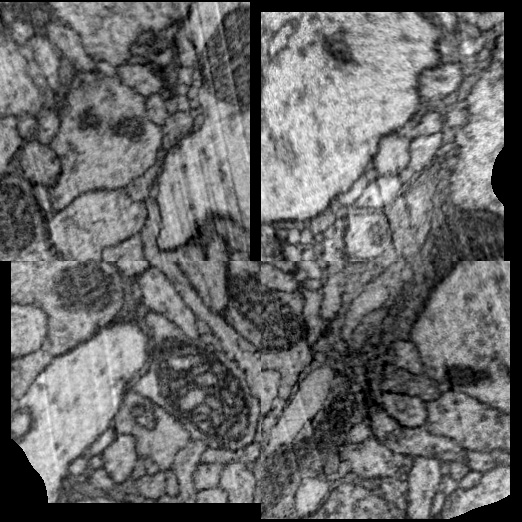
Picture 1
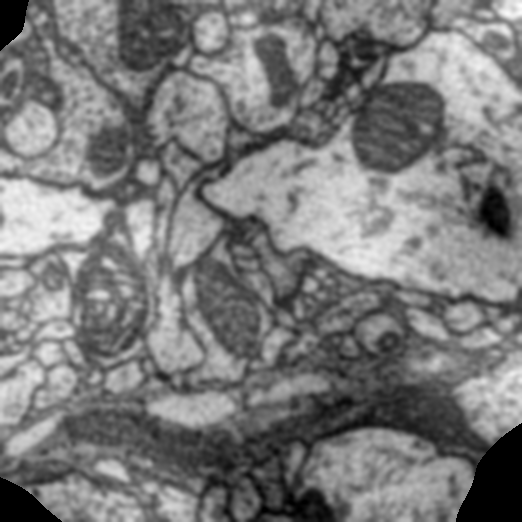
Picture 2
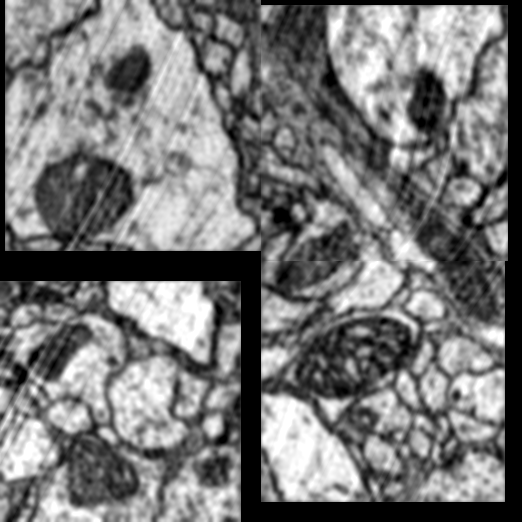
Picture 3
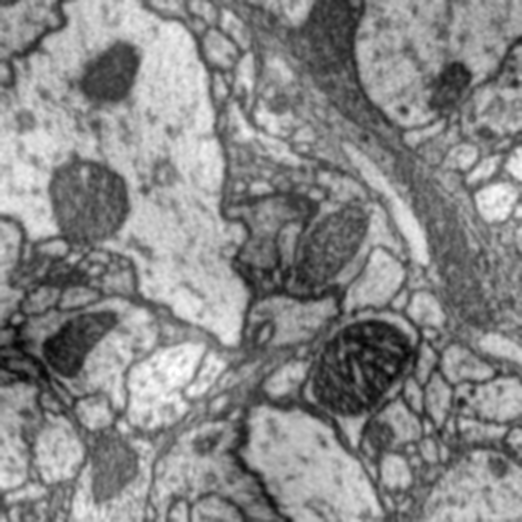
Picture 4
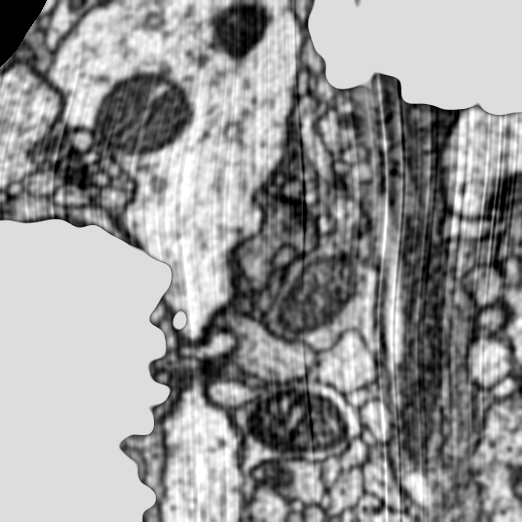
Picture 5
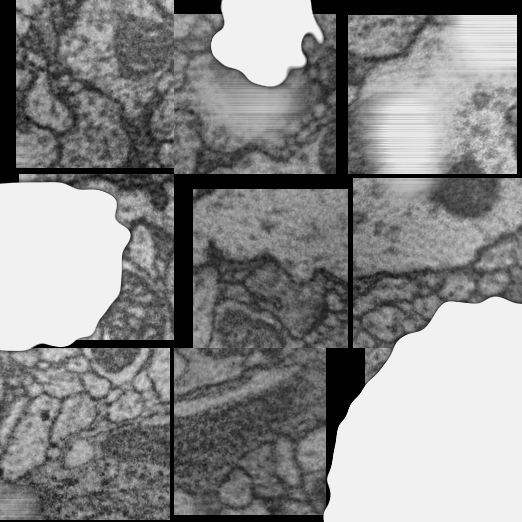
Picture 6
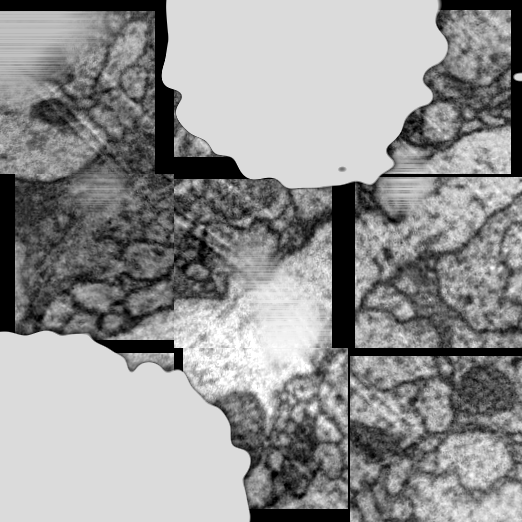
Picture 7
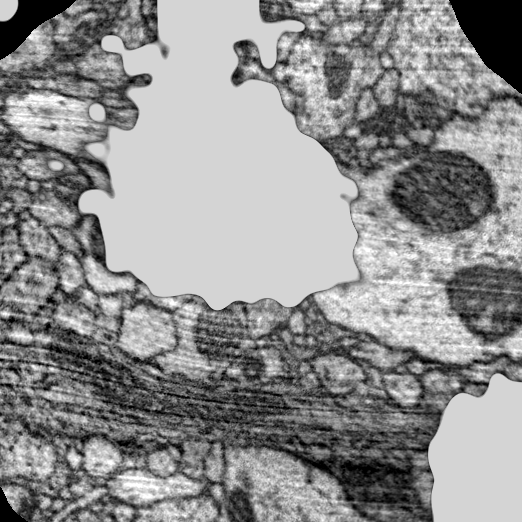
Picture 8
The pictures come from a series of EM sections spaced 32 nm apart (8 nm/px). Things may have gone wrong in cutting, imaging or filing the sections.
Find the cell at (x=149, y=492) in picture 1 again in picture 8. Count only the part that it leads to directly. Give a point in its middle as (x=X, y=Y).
(x=20, y=199)

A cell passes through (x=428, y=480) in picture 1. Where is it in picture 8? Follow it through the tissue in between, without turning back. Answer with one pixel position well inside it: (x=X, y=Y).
(x=138, y=486)

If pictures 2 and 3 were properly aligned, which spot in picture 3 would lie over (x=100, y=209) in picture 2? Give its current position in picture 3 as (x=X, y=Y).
(x=267, y=406)

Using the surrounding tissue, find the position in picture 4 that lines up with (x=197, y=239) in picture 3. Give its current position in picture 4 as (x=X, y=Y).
(x=193, y=255)

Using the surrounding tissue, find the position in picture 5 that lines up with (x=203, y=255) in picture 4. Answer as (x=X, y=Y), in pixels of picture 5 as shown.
(x=205, y=222)

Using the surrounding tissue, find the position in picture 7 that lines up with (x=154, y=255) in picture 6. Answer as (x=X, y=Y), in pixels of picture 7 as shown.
(x=376, y=193)

